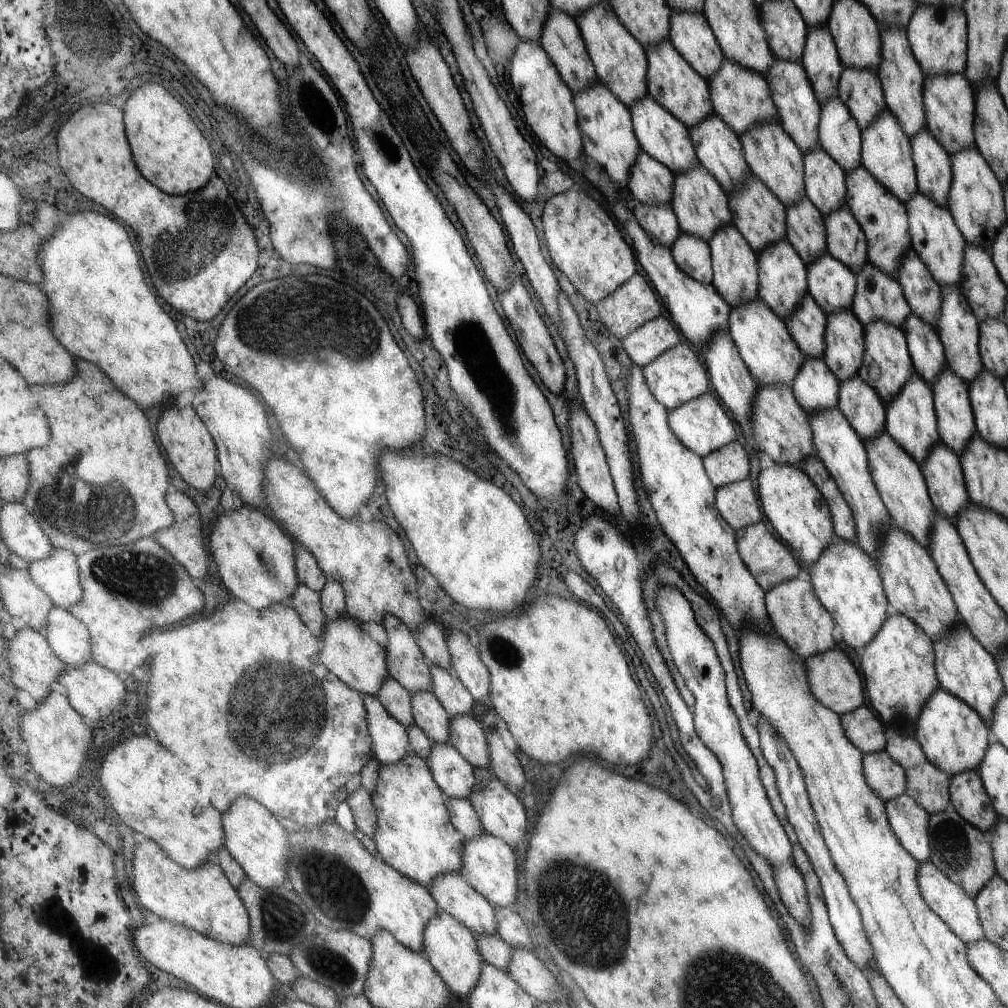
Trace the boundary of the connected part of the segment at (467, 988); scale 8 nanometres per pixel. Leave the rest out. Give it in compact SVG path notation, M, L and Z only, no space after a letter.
M440 911L424 930L424 944L426 945L423 946L423 953L442 975L452 993L469 996L470 993L474 992L474 988L482 976L484 958L473 931L451 914Z

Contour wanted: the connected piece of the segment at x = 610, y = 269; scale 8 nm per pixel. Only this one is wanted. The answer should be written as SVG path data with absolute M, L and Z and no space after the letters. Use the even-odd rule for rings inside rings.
M568 190L552 196L543 210L545 240L552 261L588 302L598 303L634 277L636 260L614 218L585 192Z

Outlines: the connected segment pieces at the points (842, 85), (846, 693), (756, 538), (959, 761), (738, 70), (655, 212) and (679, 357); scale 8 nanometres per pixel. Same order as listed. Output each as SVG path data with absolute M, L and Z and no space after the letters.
M846 67L839 80L838 99L851 108L860 128L866 128L887 108L882 80L874 69Z
M833 647L832 650L808 657L805 661L811 680L811 690L824 707L843 716L867 704L864 702L866 698L864 698L864 686L862 686L860 674L842 650L835 650Z
M764 522L737 532L739 554L765 592L791 581L800 566Z
M941 687L928 698L927 705L923 707L914 738L922 744L927 758L935 766L952 775L964 773L964 770L979 769L992 743L990 726L983 716L963 699Z
M725 57L723 66L712 78L707 79L707 84L710 87L711 102L715 106L714 112L734 128L736 135L752 129L759 121L779 122L779 112L771 98L770 84L767 83L766 76L758 74L756 70L748 70Z
M639 203L634 212L644 230L662 246L671 248L682 236L678 216L671 206Z
M680 342L680 344L653 361L650 365L643 367L644 374L648 381L648 387L654 392L655 398L667 407L668 411L672 411L678 406L682 406L694 398L700 397L708 392L708 374L704 370L704 366L700 364L700 358L694 354L694 348L690 348Z

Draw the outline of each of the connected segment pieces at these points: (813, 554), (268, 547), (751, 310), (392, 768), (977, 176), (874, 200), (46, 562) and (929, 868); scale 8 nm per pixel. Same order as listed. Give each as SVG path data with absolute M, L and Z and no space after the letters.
M776 463L775 466L761 470L758 491L763 499L766 520L772 522L780 538L784 538L784 542L788 542L792 550L802 556L807 567L814 565L834 541L835 522L832 519L830 504L810 476L798 466Z
M242 505L240 510L225 512L216 518L209 537L218 575L236 598L256 608L289 603L299 579L294 566L294 544L270 516L262 514L260 509Z
M757 297L731 306L730 330L740 355L751 368L751 374L758 384L791 386L792 382L795 382L800 370L803 369L805 356L792 339L790 328L763 299Z
M409 752L394 764L379 768L376 787L370 793L377 812L373 840L377 853L385 863L403 875L429 888L436 877L463 868L465 838L452 824L445 802L447 794L430 774L426 760Z
M975 145L958 150L951 155L954 168L954 181L948 198L947 210L954 216L967 244L983 247L989 252L992 242L999 231L1007 224L1006 196L998 176L991 170L990 164Z
M861 163L856 169L847 171L847 204L858 220L859 226L863 228L867 236L868 260L879 267L879 270L887 271L895 276L903 263L904 254L911 249L910 220L908 219L907 208L886 186L883 186L870 171Z
M54 549L50 558L30 563L29 571L58 606L69 609L84 598L79 555L70 549Z
M928 861L920 865L919 887L920 891L923 892L923 898L928 902L931 910L939 915L951 930L959 938L963 939L963 942L974 944L974 942L980 942L987 938L975 898L971 898L967 891L962 886L959 886L958 883L952 882L934 863Z

